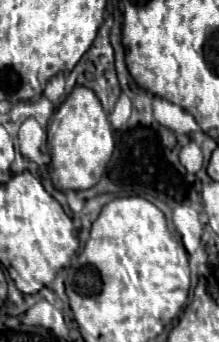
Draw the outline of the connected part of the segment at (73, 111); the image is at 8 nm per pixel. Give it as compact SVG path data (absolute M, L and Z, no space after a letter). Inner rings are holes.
M74 87L68 99L56 111L47 130L47 141L50 141L52 153L50 165L52 183L56 189L62 191L90 189L100 181L114 151L114 135L108 115L104 113L94 91L88 87ZM64 103L68 107L64 107Z

